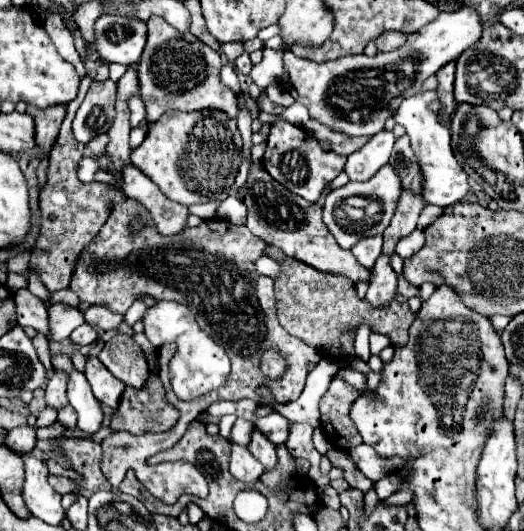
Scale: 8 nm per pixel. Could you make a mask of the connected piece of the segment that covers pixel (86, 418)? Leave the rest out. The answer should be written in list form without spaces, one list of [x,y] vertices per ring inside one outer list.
[[[54,354],[52,366],[68,376],[68,400],[78,414],[76,428],[86,434],[98,432],[98,428],[102,424],[102,408],[100,408],[98,400],[94,398],[86,376],[72,364],[70,356],[66,356],[66,354]]]

